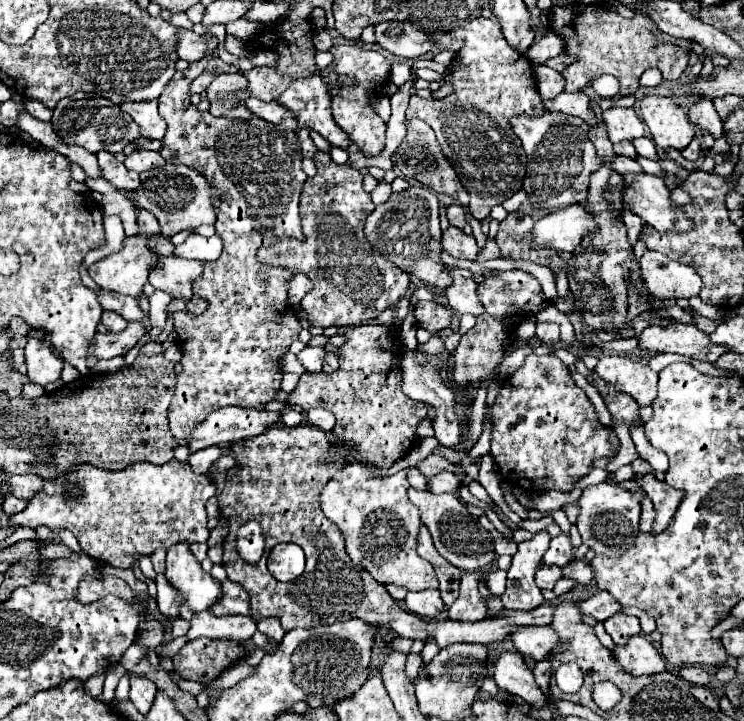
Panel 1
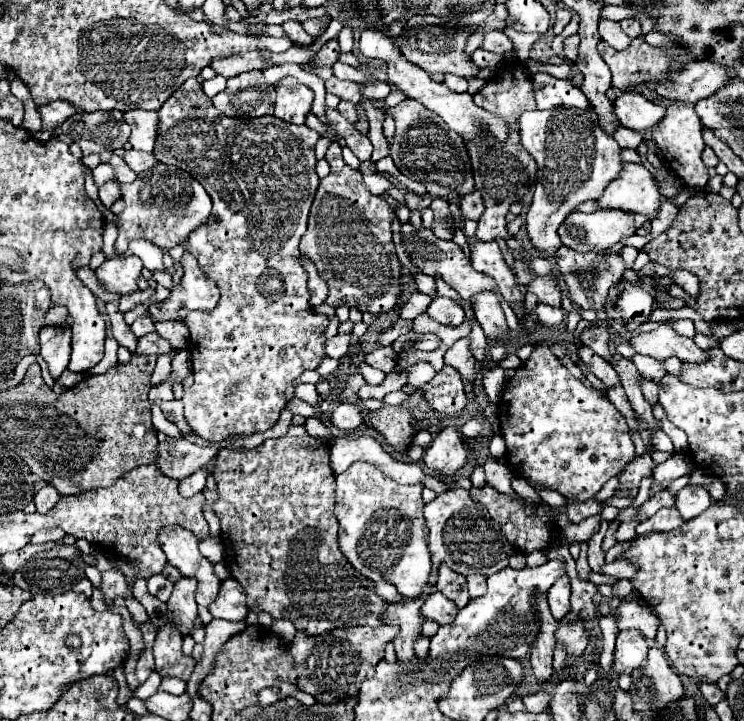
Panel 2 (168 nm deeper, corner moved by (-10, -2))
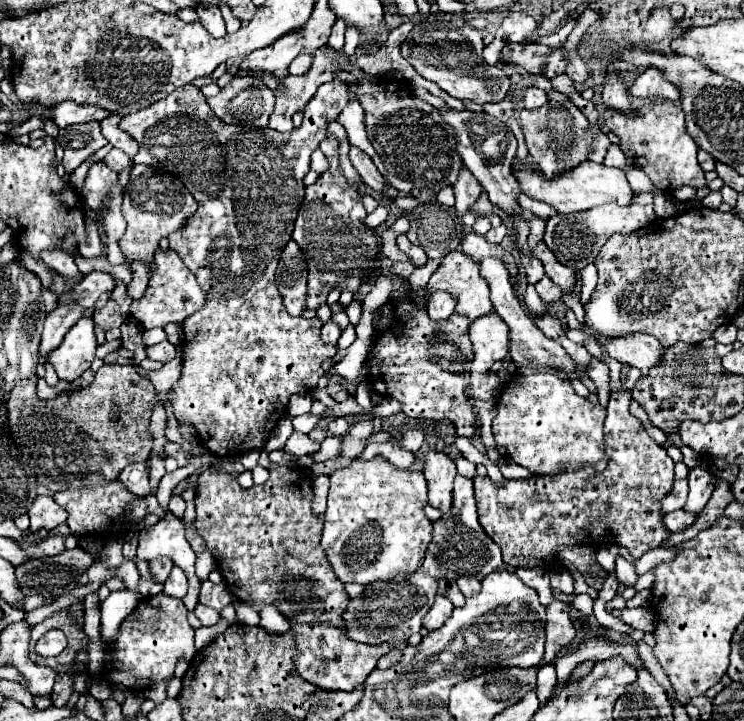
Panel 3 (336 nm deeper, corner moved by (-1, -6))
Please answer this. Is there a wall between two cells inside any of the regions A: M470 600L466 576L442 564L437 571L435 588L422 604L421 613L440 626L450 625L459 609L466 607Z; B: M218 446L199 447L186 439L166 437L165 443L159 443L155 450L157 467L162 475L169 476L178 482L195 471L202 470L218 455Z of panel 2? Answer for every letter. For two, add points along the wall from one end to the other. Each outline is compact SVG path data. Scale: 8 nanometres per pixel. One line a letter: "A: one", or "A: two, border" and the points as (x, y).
A: two, border (434, 589), (439, 590), (459, 608)
B: one

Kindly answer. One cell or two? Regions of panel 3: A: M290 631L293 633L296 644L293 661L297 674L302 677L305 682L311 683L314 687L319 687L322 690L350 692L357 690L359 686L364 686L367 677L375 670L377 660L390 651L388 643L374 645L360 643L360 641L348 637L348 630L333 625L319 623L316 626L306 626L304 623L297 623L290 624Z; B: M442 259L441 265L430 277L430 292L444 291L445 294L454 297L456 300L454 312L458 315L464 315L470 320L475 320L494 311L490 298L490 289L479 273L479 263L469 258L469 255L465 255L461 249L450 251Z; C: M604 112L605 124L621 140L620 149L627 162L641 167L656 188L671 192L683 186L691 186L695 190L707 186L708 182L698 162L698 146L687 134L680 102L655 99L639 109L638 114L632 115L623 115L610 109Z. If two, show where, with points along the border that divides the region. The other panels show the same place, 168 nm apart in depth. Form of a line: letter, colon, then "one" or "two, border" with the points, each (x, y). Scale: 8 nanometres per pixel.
A: one
B: one
C: one

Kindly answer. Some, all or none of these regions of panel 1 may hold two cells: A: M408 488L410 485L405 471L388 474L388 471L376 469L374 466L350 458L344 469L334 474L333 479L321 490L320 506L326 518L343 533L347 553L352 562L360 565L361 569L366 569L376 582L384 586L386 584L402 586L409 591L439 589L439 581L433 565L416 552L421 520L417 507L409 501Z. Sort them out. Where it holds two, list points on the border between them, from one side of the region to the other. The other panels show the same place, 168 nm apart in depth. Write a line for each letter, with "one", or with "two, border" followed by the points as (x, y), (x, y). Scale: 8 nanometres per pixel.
A: one

